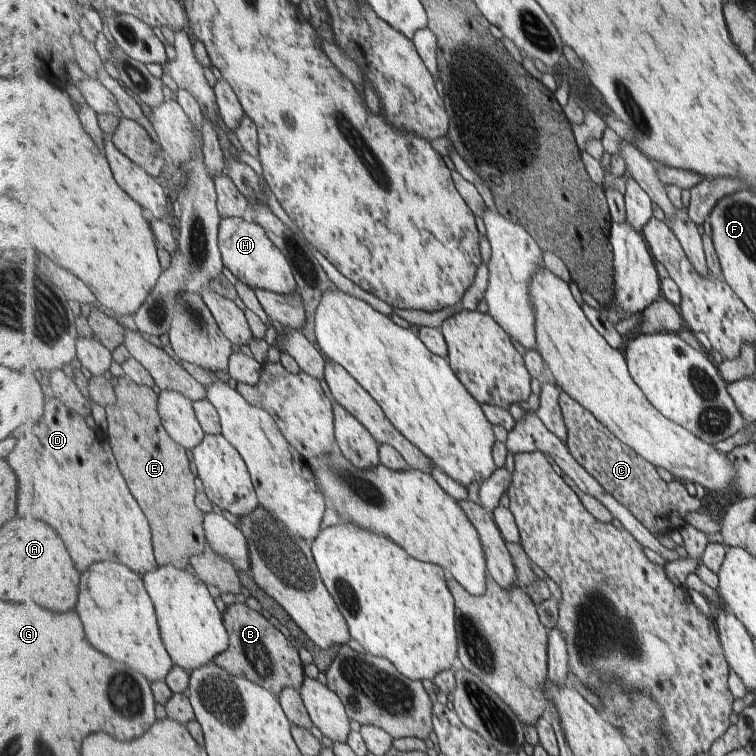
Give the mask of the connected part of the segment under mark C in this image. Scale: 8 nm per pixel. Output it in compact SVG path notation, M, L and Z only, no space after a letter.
M562 391L560 405L568 428L568 439L565 443L574 459L655 536L667 534L671 530L679 532L688 523L690 514L702 510L703 498L692 495L683 480L673 478L671 482L665 482L661 474L657 475L657 468L651 461L619 440L607 425L578 400L569 396L569 393Z

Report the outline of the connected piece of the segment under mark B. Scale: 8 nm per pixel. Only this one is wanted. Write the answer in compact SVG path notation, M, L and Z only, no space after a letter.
M233 602L223 613L230 634L230 647L214 658L215 663L233 676L247 677L264 686L278 698L287 687L301 690L307 678L305 668L299 650L287 636L283 636L282 628L273 626L261 612L249 608L246 603Z

